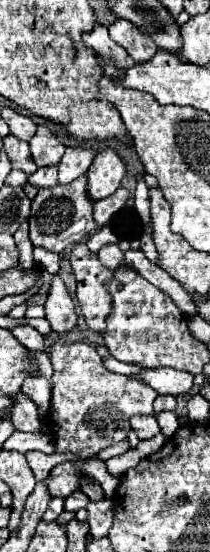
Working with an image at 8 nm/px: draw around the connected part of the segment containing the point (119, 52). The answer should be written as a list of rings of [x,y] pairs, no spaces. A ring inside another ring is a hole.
[[[96,26],[90,34],[82,36],[84,44],[88,48],[92,48],[108,66],[118,66],[118,68],[126,68],[132,66],[134,60],[128,56],[128,52],[118,46],[110,36],[108,36],[108,28],[106,26]]]

